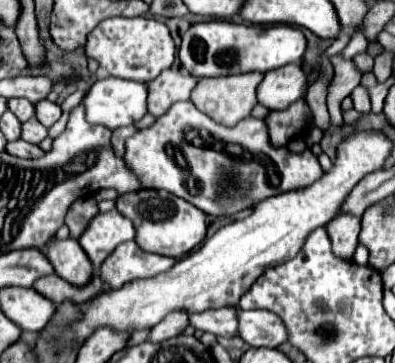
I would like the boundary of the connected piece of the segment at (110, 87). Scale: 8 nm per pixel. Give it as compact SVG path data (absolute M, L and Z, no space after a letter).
M108 76L108 78L96 80L90 86L90 90L86 92L84 104L86 104L86 118L92 120L92 124L102 124L110 130L116 130L122 126L136 124L148 114L148 86L144 82Z

